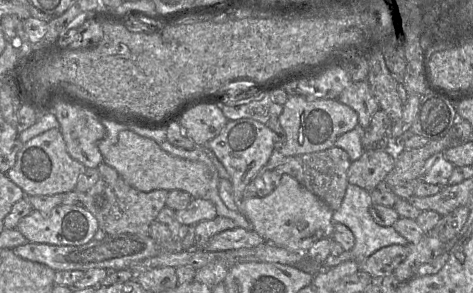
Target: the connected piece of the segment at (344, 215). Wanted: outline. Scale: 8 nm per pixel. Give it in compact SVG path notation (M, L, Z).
M349 184L347 186L345 196L340 207L333 213L333 221L334 223L341 223L351 230L355 238L355 244L353 248L349 251L344 251L337 257L332 257L329 255L324 264L309 263L309 260L307 260L307 263L305 265L299 265L297 267L302 270L306 270L311 274L316 274L323 269L337 266L349 260L354 260L361 264L370 255L385 246L393 244L399 244L403 246L408 245L408 241L403 236L401 236L392 226L380 226L373 220L369 213L369 207L372 204L373 202L369 191L354 184Z

